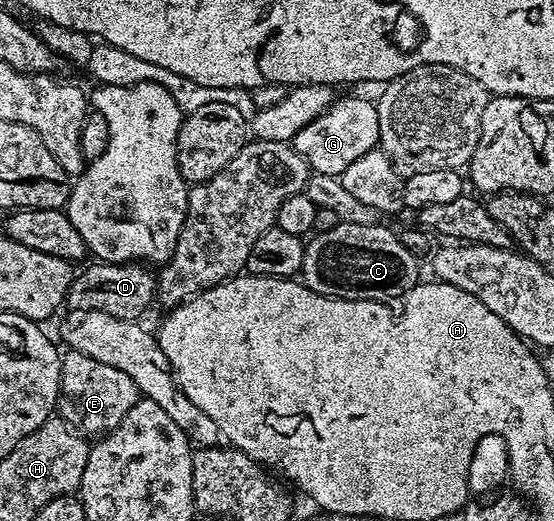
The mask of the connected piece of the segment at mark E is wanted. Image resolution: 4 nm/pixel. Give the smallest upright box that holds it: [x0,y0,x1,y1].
[57,350,139,437]

